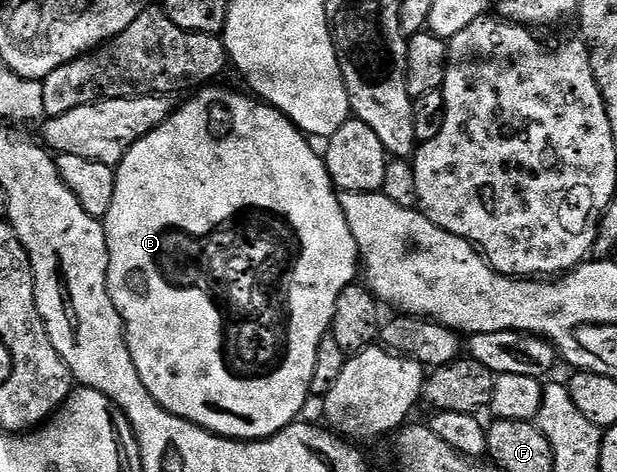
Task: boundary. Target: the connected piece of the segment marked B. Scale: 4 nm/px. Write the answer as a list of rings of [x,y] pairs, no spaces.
[[[210,84],[205,88],[199,89],[195,98],[190,98],[182,107],[175,109],[148,136],[136,140],[132,148],[123,156],[122,161],[116,167],[116,188],[112,192],[112,208],[108,208],[104,219],[106,228],[106,247],[108,248],[108,272],[106,273],[106,283],[108,292],[112,296],[112,304],[116,312],[122,318],[122,325],[126,332],[126,343],[130,349],[132,360],[136,364],[136,372],[148,388],[148,392],[159,402],[168,412],[180,416],[184,420],[194,422],[198,426],[203,426],[206,430],[211,430],[213,434],[219,434],[221,438],[237,438],[239,440],[257,440],[260,438],[271,438],[273,434],[279,434],[286,426],[299,417],[298,414],[306,406],[306,397],[311,397],[312,376],[316,368],[316,348],[320,348],[320,340],[331,329],[334,321],[334,309],[336,300],[344,288],[355,285],[357,276],[360,274],[360,259],[358,256],[358,245],[352,236],[352,228],[348,228],[348,220],[342,211],[341,197],[336,193],[334,182],[328,176],[326,163],[323,155],[313,150],[311,139],[303,134],[286,115],[281,114],[277,108],[268,103],[251,96],[249,93],[241,94],[238,90],[225,90],[219,84]]]

